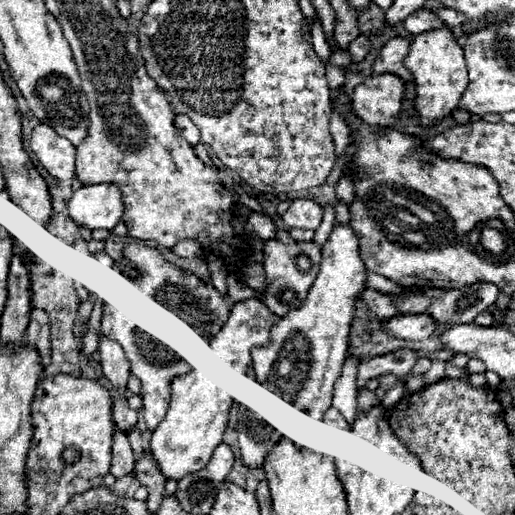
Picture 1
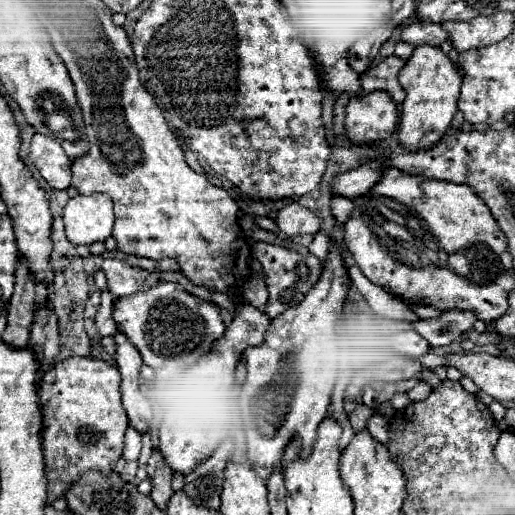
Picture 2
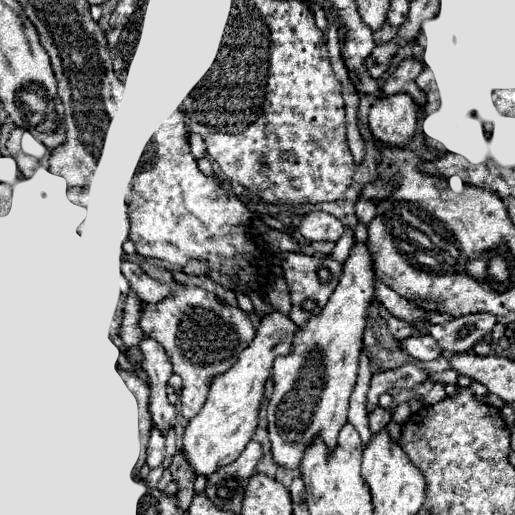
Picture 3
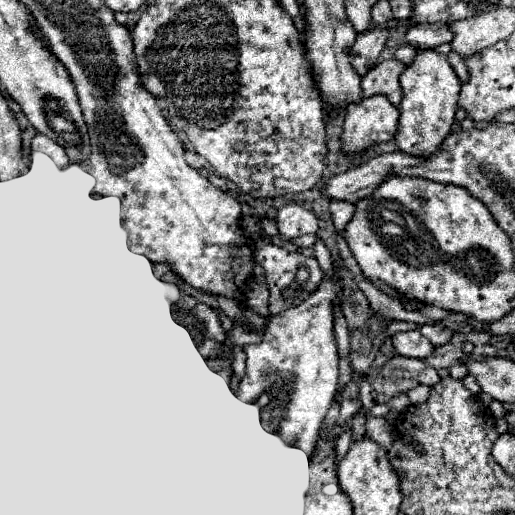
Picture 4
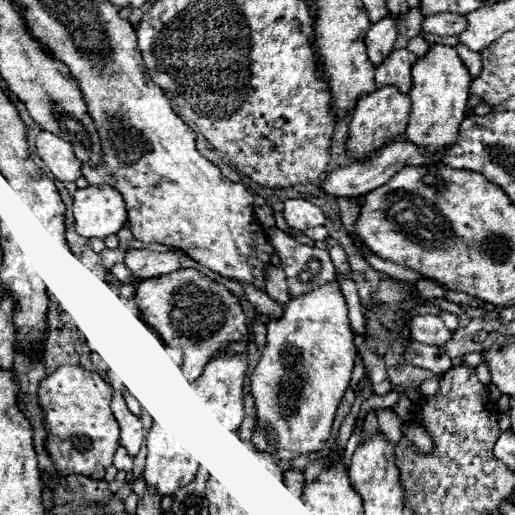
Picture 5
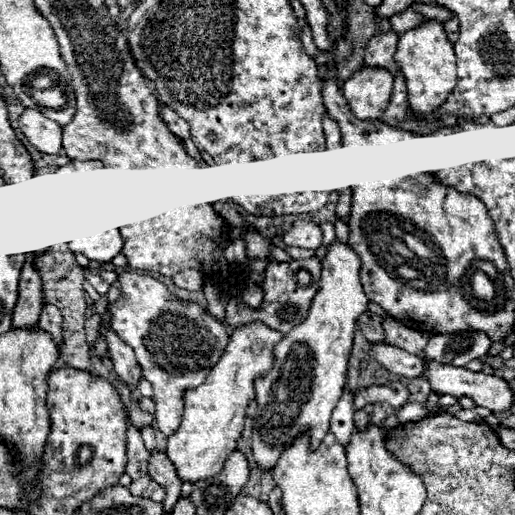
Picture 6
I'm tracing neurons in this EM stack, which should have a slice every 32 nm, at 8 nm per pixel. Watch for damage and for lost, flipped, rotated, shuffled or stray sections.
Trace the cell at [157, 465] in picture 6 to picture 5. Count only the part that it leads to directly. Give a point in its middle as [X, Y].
[149, 510]

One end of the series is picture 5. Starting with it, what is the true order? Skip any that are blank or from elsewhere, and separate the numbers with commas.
5, 4, 2, 3, 1, 6

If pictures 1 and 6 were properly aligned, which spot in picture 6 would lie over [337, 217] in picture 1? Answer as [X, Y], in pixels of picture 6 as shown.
[336, 239]

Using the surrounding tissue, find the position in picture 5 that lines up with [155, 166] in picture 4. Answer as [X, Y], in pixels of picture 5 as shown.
[166, 156]

